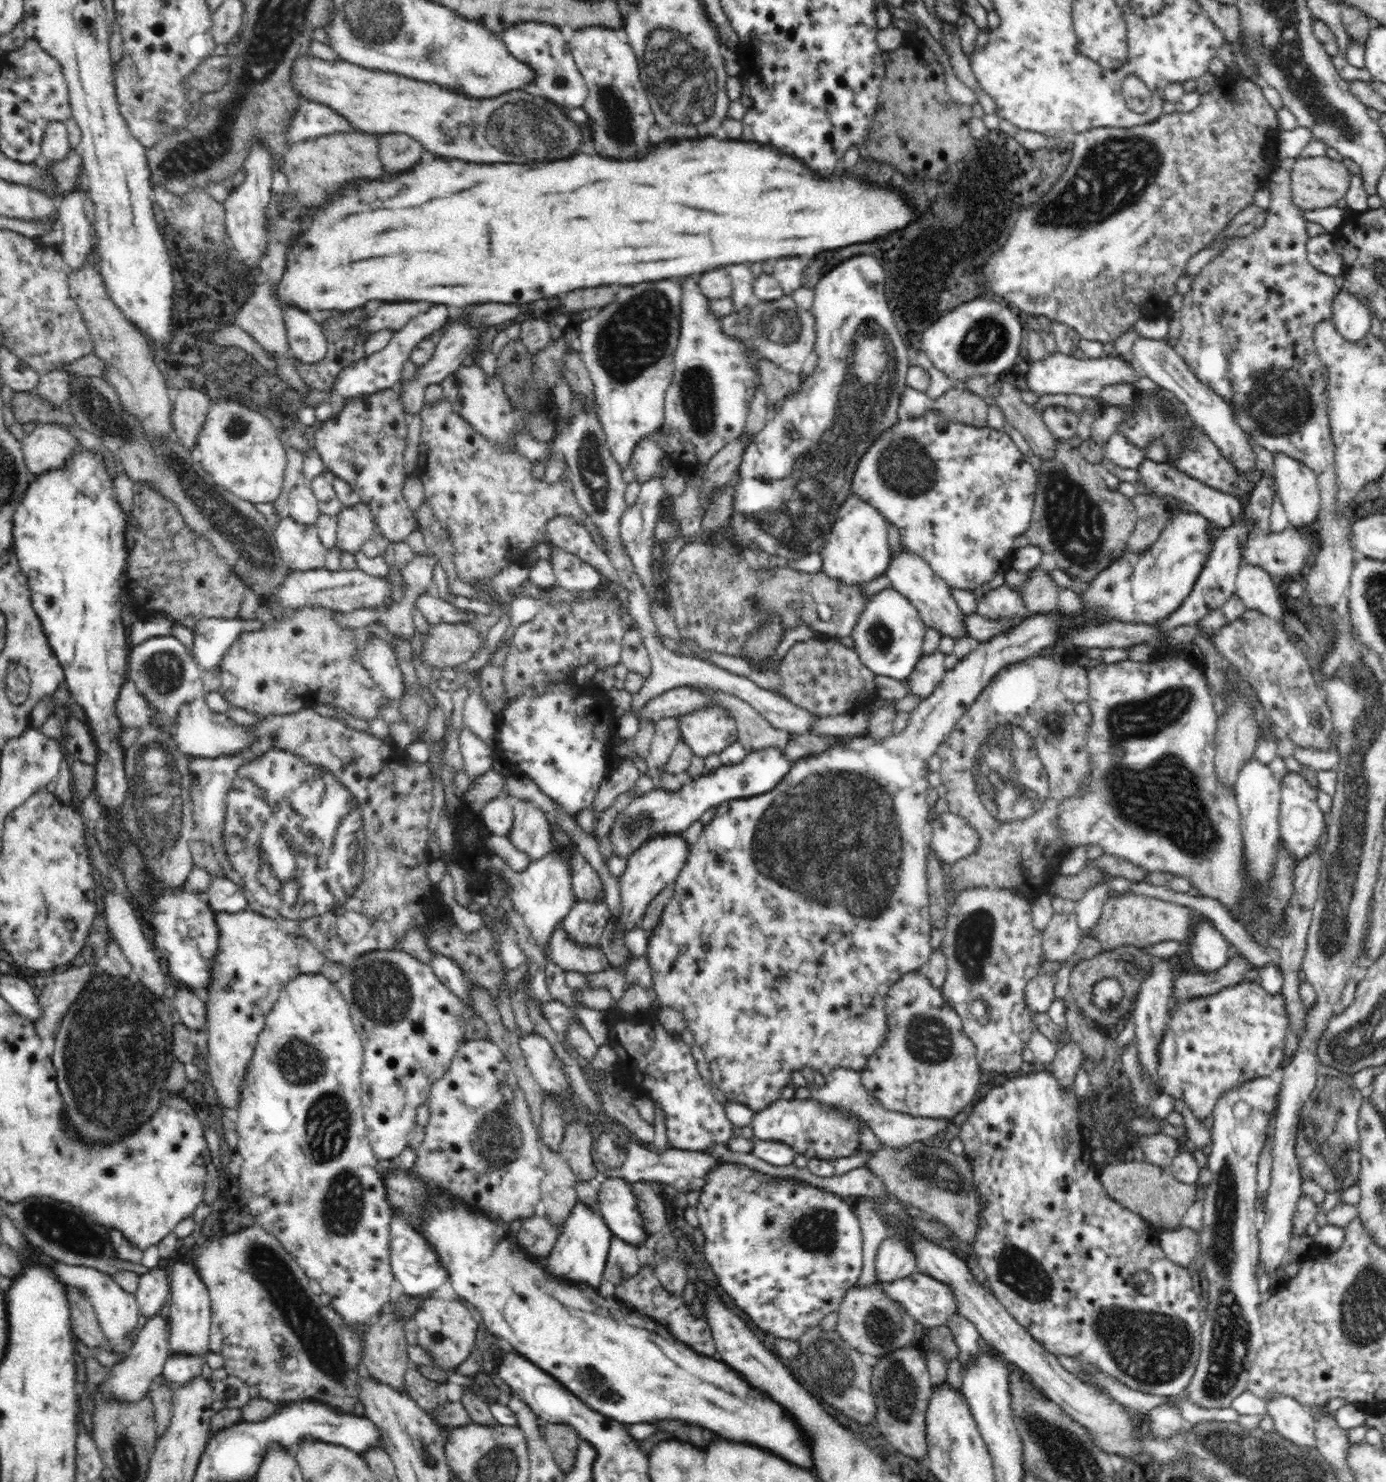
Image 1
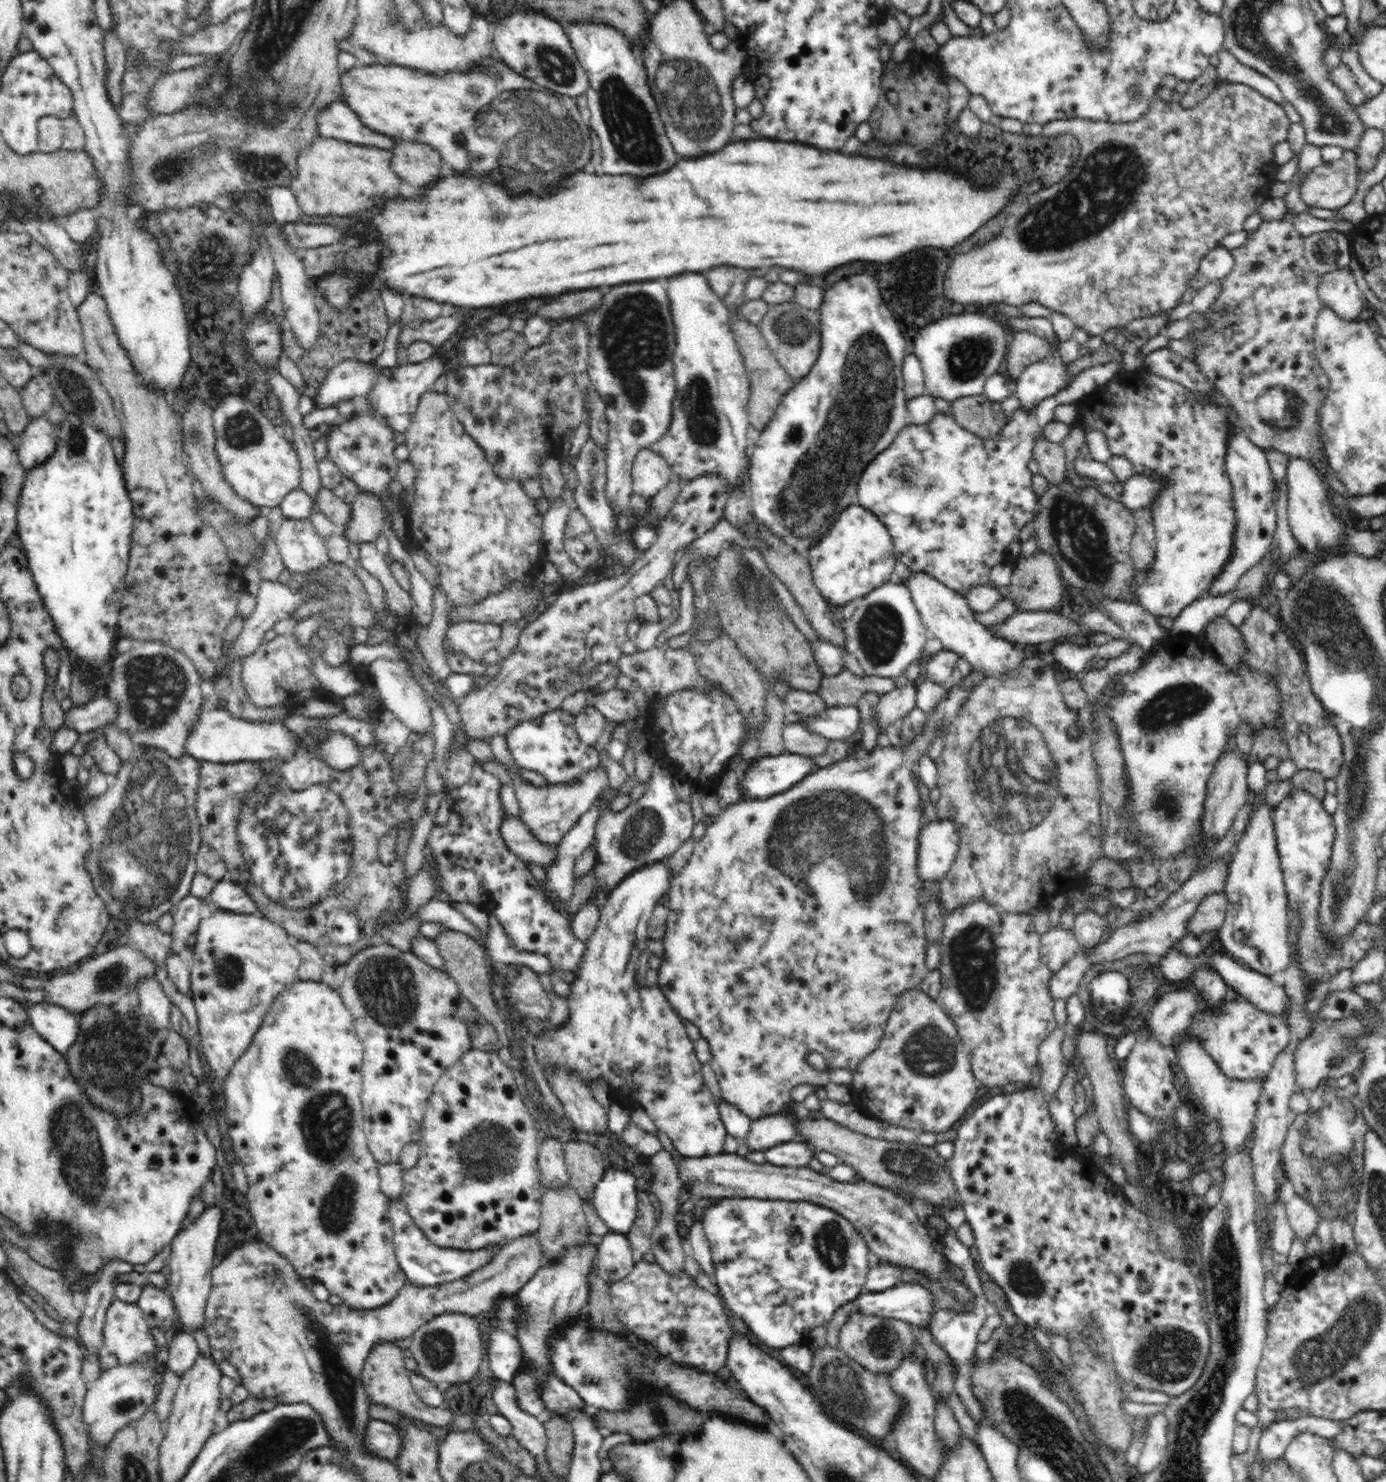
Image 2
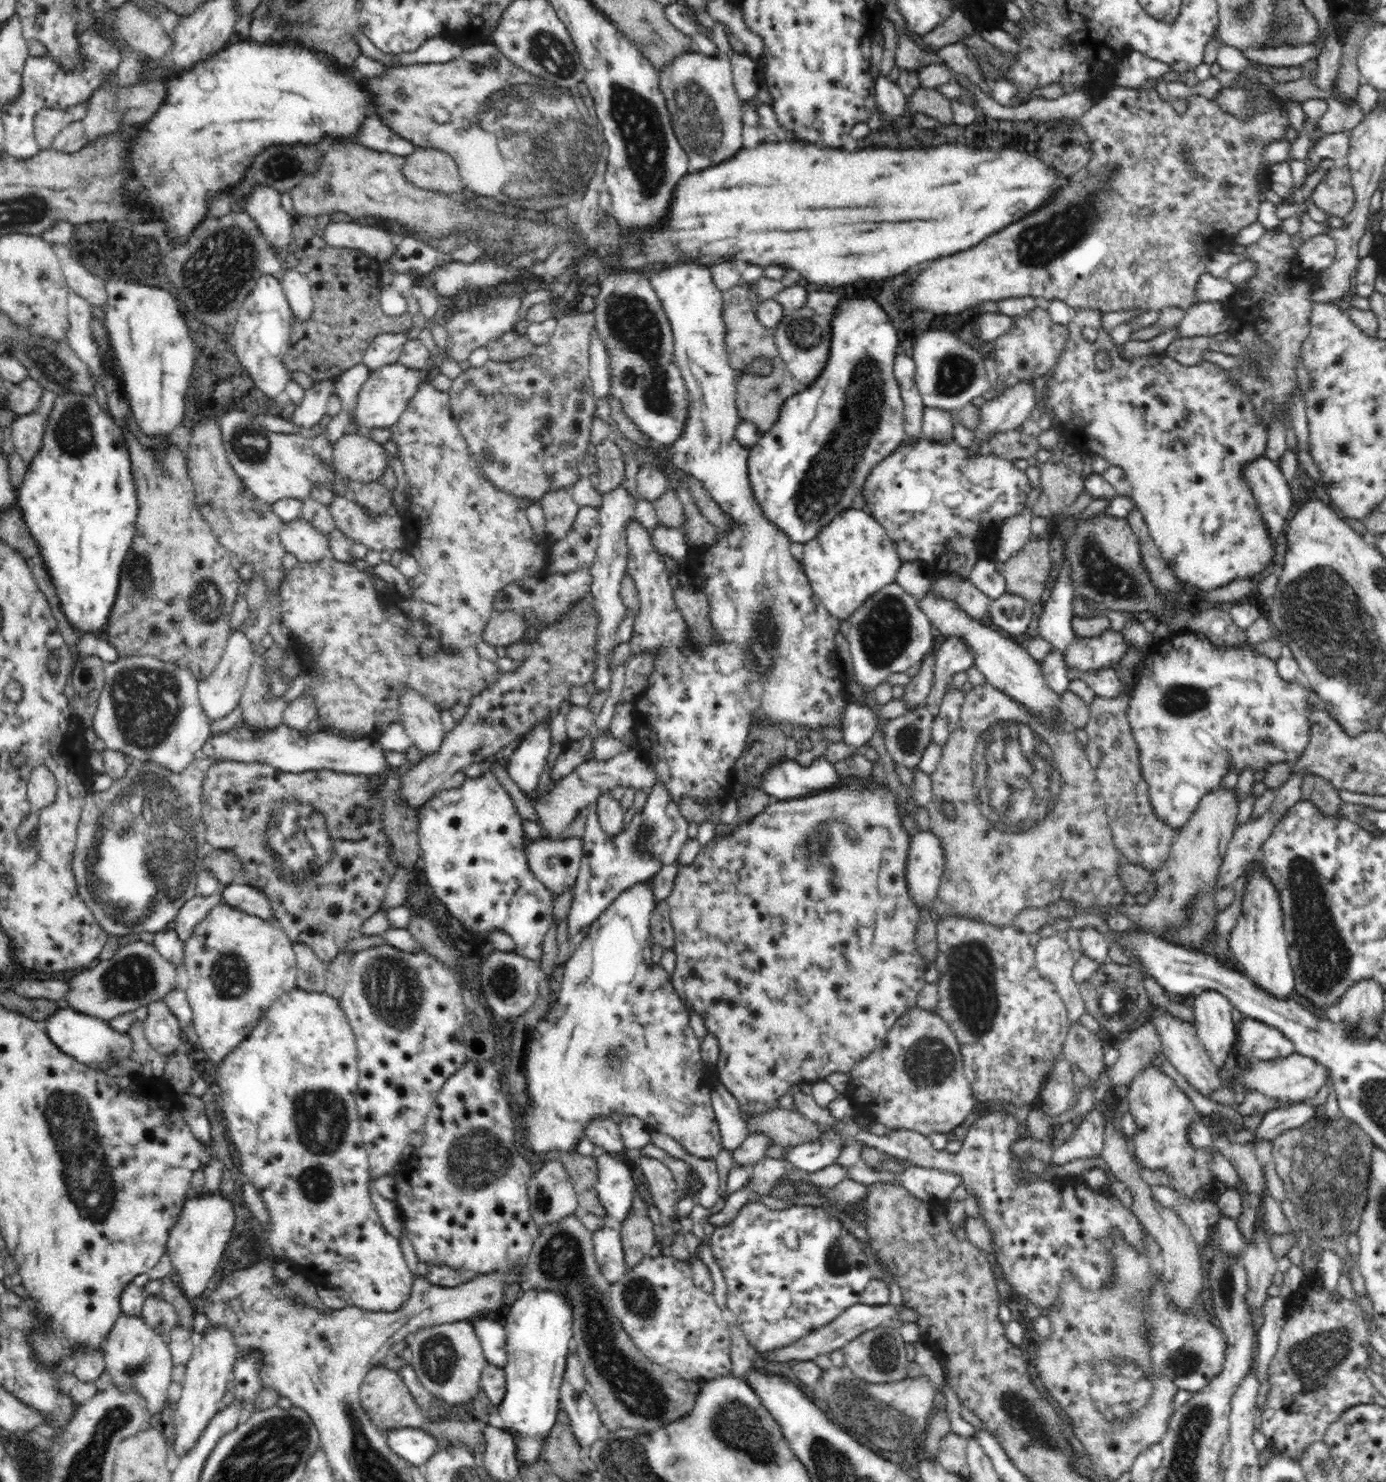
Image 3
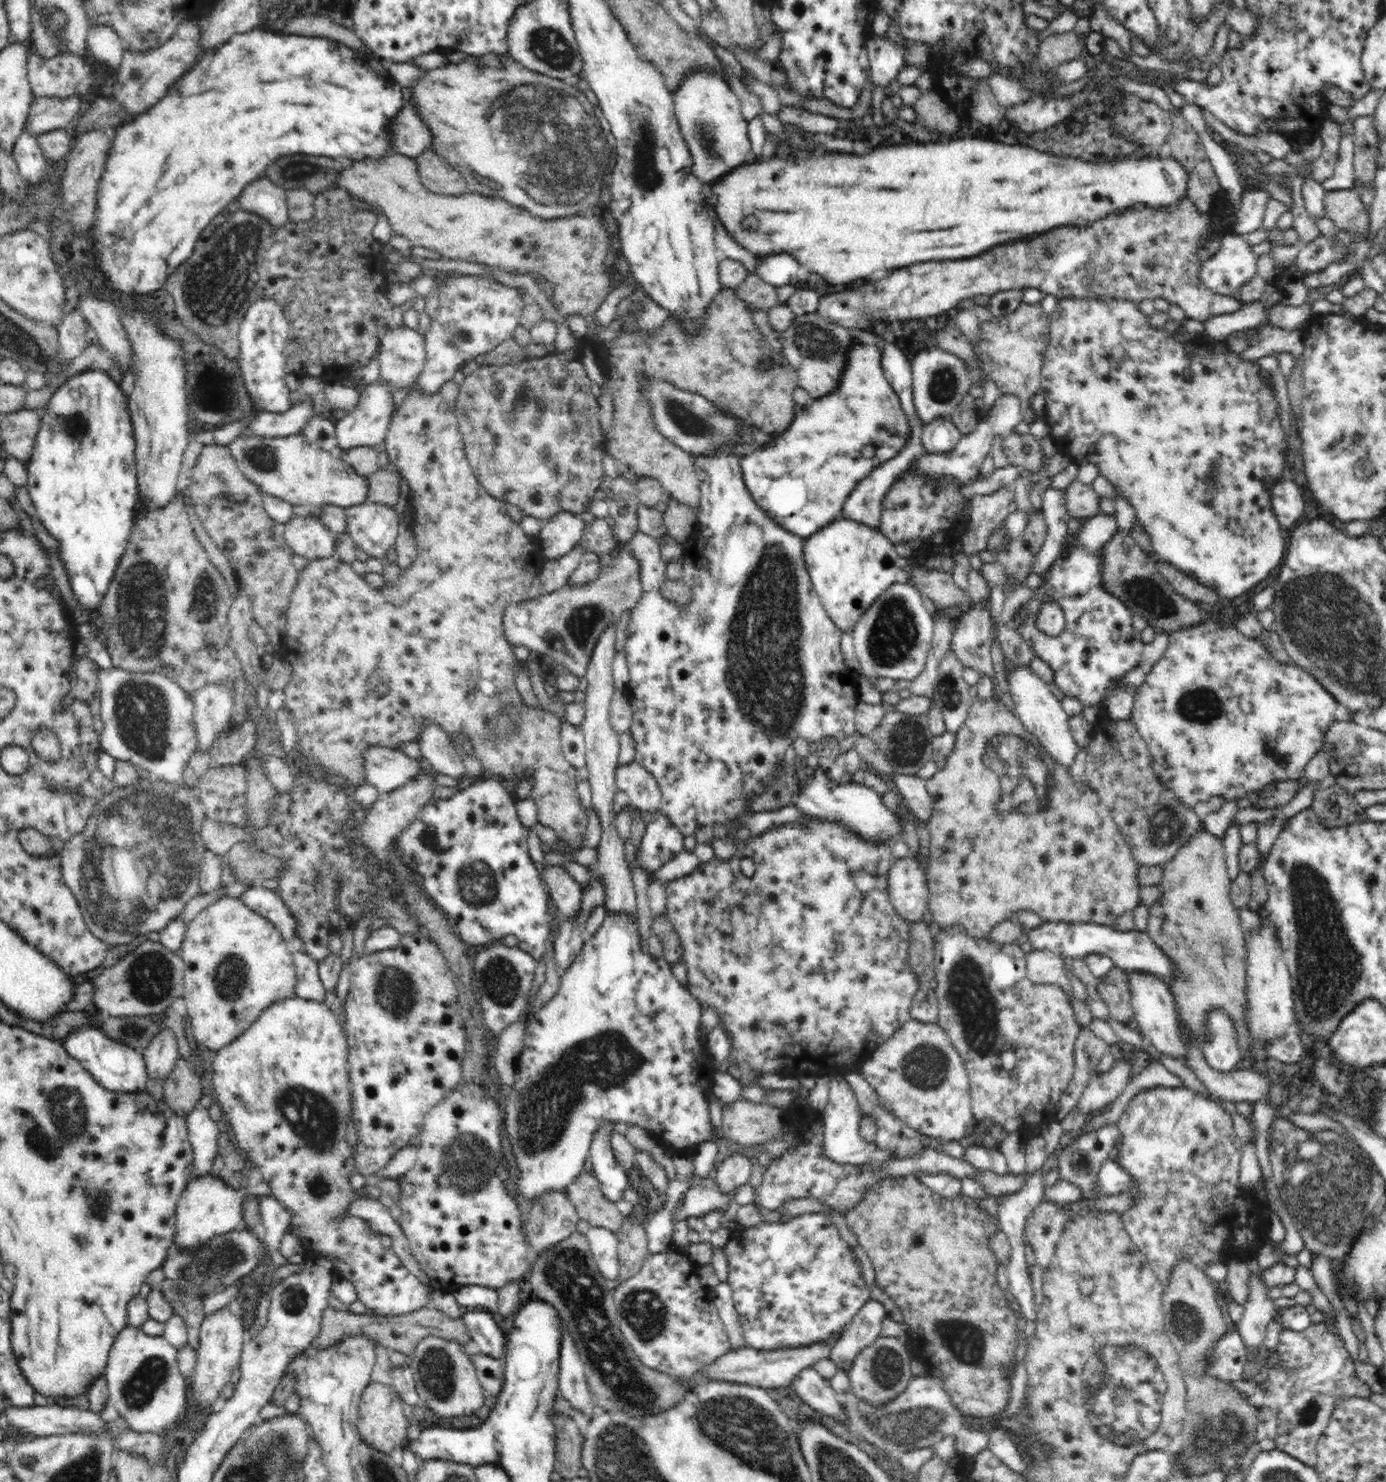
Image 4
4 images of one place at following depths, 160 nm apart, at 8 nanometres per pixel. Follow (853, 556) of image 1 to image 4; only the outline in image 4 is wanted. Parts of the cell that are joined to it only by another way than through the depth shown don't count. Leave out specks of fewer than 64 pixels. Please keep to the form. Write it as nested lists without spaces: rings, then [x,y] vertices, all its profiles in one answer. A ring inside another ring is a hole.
[[[839,517],[806,539],[803,546],[814,592],[841,632],[851,632],[876,598],[901,581],[903,559],[893,543],[880,530],[870,529],[861,522]]]

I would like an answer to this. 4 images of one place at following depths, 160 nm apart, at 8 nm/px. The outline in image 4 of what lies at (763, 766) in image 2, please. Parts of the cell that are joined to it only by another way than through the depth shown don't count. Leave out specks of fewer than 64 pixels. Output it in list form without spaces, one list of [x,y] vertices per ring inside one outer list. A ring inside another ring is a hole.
[[[818,767],[807,783],[803,787],[800,786],[798,796],[794,798],[794,805],[802,814],[828,822],[837,822],[852,834],[857,834],[862,840],[871,840],[875,844],[888,842],[900,834],[902,825],[896,819],[896,815],[882,803],[881,794],[856,782],[845,785],[830,782],[827,776],[828,770]]]

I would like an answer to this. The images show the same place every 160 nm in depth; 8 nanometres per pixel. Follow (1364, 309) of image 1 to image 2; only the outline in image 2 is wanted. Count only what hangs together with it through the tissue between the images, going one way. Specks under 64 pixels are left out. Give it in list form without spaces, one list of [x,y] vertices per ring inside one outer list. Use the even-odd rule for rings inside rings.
[[[1350,267],[1321,273],[1317,295],[1326,307],[1346,321],[1358,321],[1364,308],[1364,296]]]

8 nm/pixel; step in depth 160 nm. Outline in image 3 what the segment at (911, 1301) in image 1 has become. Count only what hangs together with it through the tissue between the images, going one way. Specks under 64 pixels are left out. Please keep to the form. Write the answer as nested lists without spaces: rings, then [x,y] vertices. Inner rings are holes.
[[[889,1302],[888,1304],[854,1304],[850,1308],[846,1308],[836,1320],[829,1322],[826,1326],[820,1327],[818,1330],[810,1333],[808,1336],[801,1338],[799,1341],[793,1342],[782,1349],[776,1349],[768,1352],[766,1360],[768,1362],[788,1364],[796,1363],[797,1361],[813,1361],[817,1356],[830,1355],[838,1349],[843,1349],[843,1346],[854,1340],[862,1332],[872,1330],[879,1327],[884,1320],[894,1320],[898,1316],[898,1312],[904,1308],[903,1305],[894,1307]]]

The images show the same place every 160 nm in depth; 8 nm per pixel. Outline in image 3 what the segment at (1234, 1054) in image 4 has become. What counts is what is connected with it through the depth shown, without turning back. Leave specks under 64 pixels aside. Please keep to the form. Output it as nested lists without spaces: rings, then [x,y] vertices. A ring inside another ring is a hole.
[[[1199,990],[1194,1000],[1195,1029],[1214,1066],[1220,1071],[1236,1046],[1237,1013],[1215,990]]]

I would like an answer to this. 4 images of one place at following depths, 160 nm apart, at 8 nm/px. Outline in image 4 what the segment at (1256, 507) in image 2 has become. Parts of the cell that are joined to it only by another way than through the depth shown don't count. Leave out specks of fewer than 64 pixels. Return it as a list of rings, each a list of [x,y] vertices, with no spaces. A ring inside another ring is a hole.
[[[1284,478],[1274,482],[1269,491],[1272,511],[1276,513],[1280,527],[1283,530],[1292,530],[1294,524],[1304,516],[1303,490],[1298,484]]]

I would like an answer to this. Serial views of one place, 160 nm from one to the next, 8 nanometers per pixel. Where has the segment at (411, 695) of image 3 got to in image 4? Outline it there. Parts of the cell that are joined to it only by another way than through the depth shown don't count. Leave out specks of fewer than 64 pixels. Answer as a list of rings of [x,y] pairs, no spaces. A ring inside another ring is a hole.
[[[426,724],[420,734],[420,749],[426,762],[440,774],[464,780],[467,770],[447,732],[437,724]]]

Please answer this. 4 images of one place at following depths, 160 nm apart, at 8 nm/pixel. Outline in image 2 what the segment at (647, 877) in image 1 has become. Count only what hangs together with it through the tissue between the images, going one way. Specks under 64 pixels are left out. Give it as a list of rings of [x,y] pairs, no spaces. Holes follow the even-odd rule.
[[[660,860],[628,875],[609,893],[606,904],[600,910],[600,922],[590,940],[585,942],[584,960],[580,961],[579,969],[572,973],[570,993],[565,997],[570,1009],[568,1022],[529,1038],[529,1043],[533,1046],[537,1062],[543,1066],[563,1066],[571,1072],[577,1072],[588,1085],[601,1078],[602,1082],[626,1098],[626,1092],[638,1092],[634,1094],[634,1102],[644,1108],[660,1131],[668,1135],[682,1158],[696,1159],[723,1153],[727,1132],[719,1113],[719,1103],[704,1085],[700,1073],[702,1063],[696,1056],[693,1040],[686,1034],[682,1019],[672,1009],[666,995],[660,991],[658,984],[640,988],[636,983],[636,962],[650,940],[647,936],[650,918],[664,892],[671,886],[672,879],[669,866]],[[646,1074],[650,1080],[642,1080]]]

